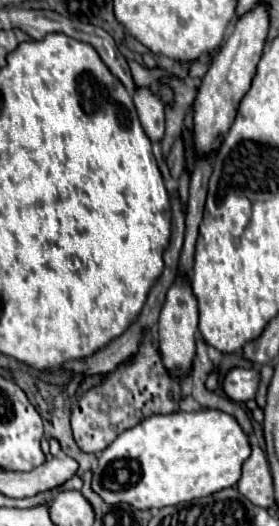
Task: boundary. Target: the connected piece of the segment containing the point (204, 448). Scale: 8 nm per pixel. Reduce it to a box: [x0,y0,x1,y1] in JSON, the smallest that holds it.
[93,410,251,510]

